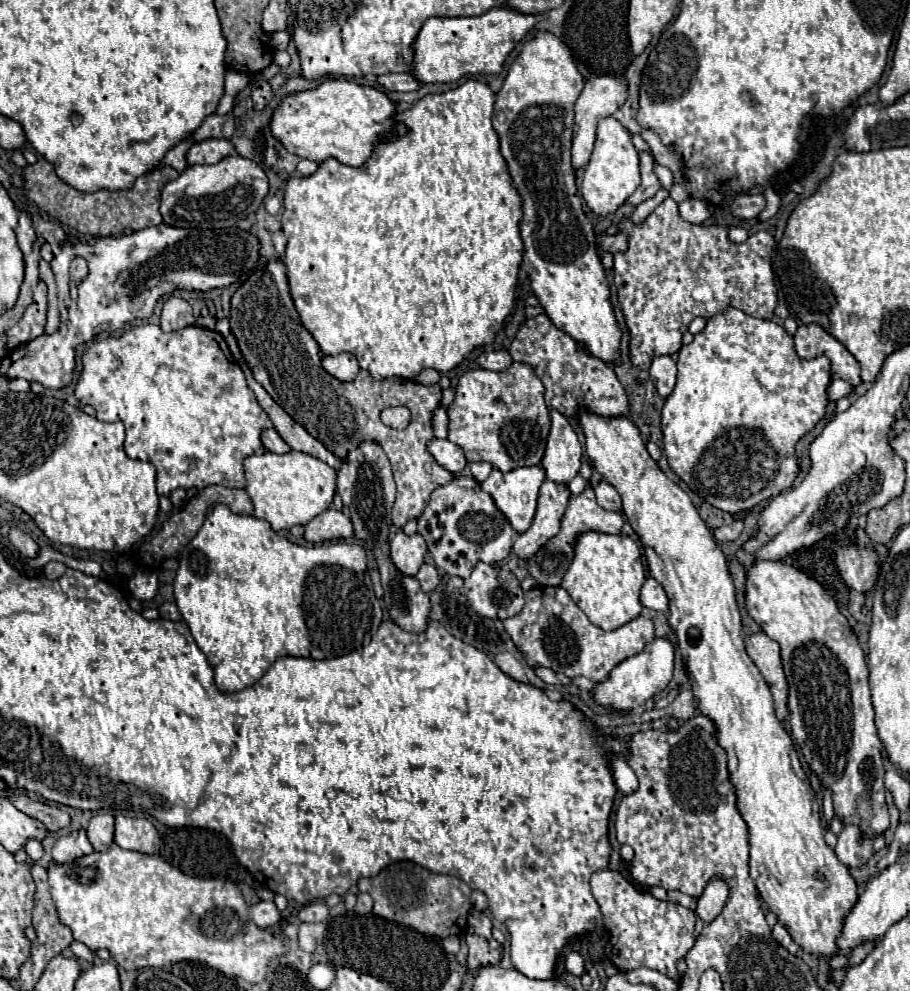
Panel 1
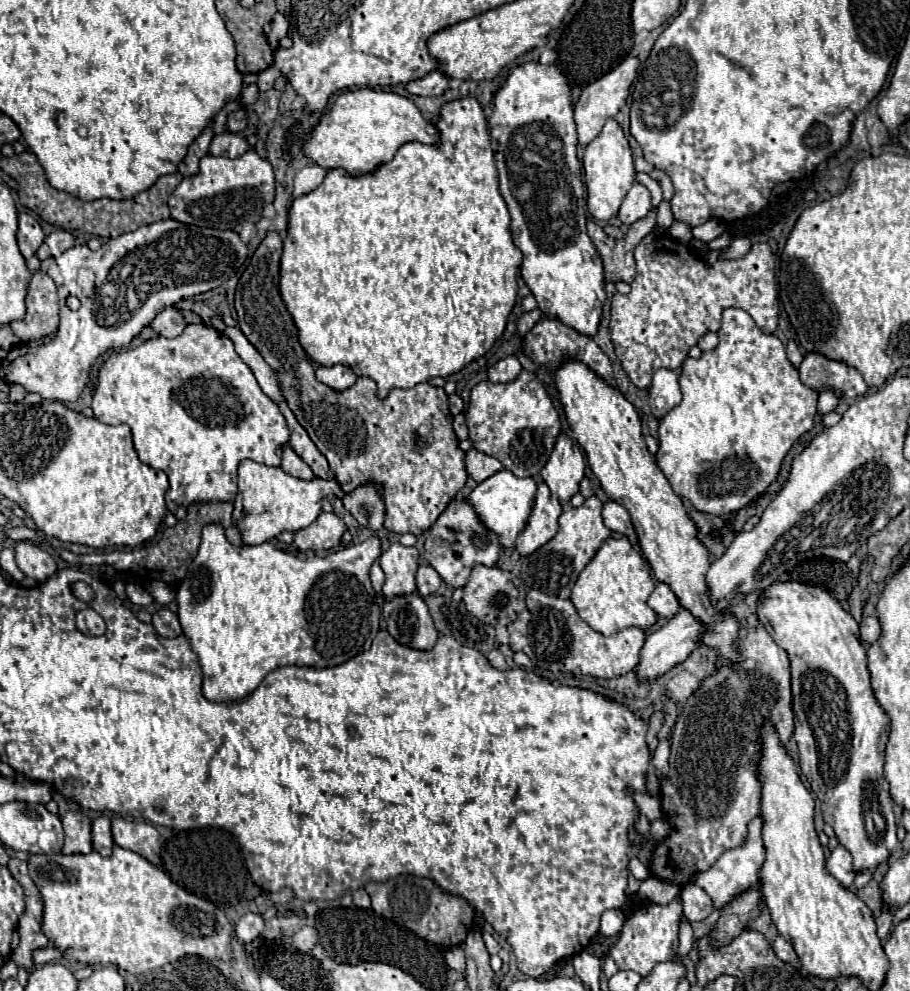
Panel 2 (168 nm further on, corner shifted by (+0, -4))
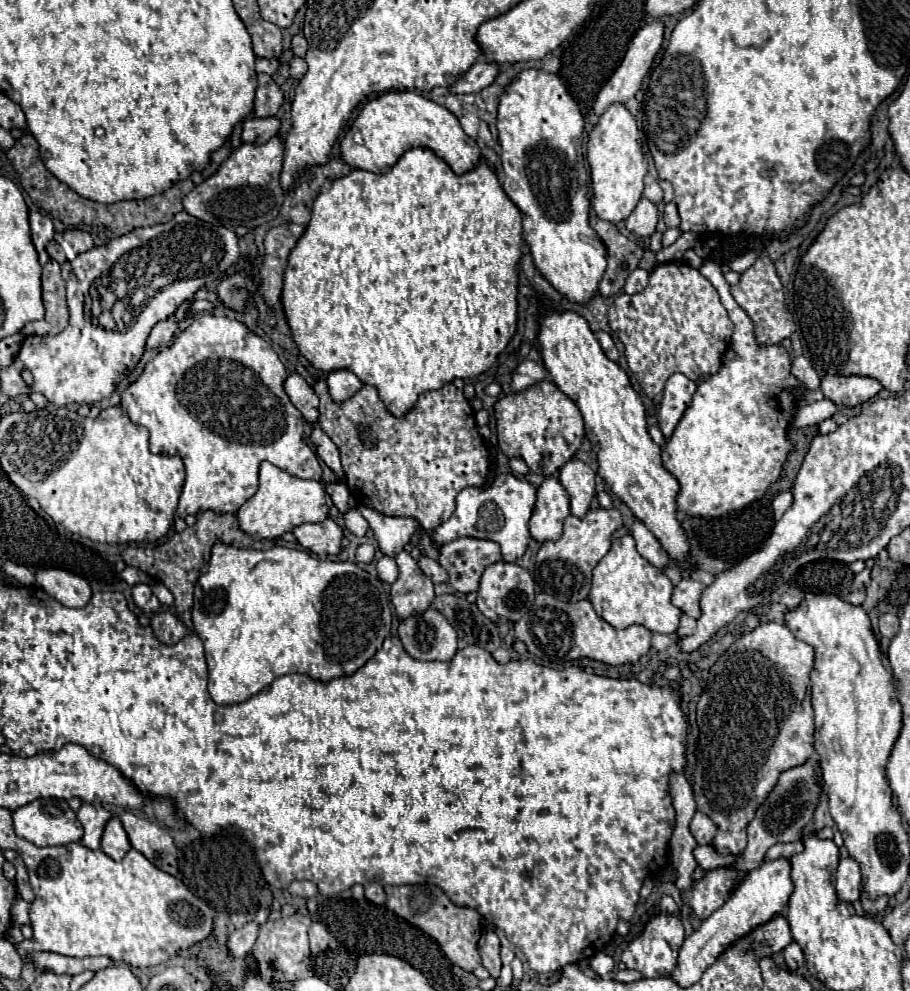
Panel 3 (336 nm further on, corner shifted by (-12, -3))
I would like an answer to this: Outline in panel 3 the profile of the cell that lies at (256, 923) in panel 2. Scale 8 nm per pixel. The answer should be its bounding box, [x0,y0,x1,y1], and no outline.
[229,922,259,958]

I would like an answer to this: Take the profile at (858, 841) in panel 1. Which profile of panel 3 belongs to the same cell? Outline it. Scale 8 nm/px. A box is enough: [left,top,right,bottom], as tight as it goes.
[837,858,861,902]

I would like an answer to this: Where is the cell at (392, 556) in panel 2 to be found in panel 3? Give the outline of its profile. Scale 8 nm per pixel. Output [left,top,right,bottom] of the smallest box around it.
[391,552,433,618]

